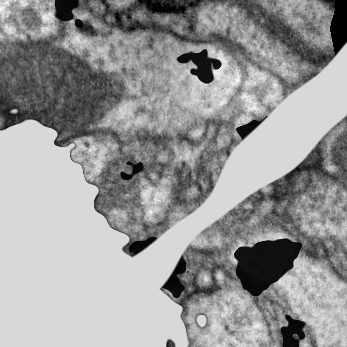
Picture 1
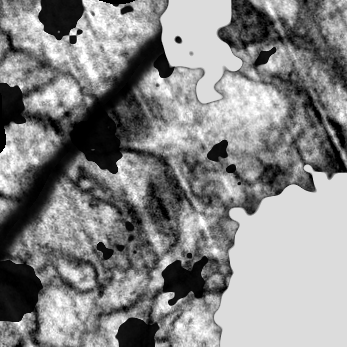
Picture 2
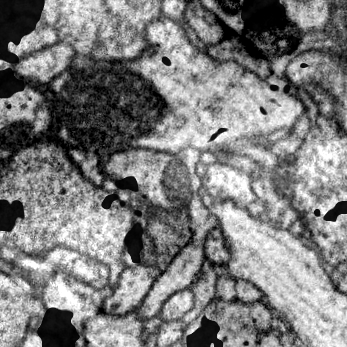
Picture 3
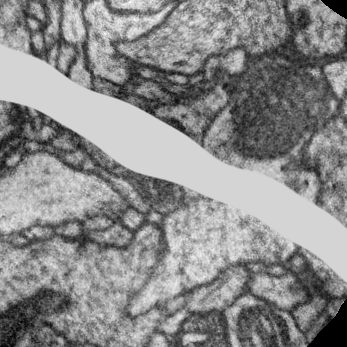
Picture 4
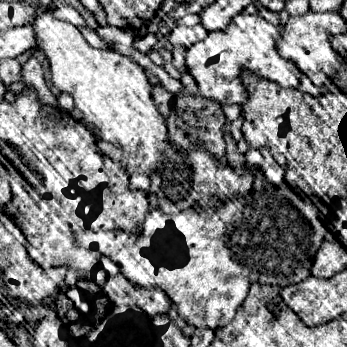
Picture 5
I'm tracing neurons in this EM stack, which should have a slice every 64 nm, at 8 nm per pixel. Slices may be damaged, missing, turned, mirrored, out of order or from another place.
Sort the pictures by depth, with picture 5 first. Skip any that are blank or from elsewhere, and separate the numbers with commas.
5, 4, 3, 2, 1

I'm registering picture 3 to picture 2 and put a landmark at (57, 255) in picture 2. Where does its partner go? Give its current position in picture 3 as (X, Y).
(75, 256)

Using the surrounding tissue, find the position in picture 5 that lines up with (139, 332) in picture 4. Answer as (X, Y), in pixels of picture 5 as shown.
(58, 250)

